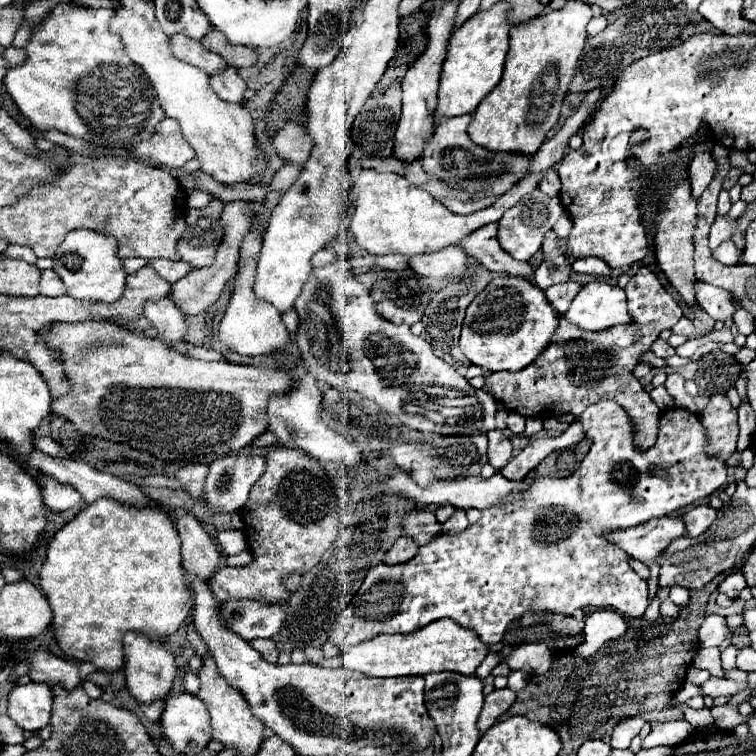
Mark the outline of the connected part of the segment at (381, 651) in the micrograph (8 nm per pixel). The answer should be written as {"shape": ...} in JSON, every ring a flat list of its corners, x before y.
{"shape":[[437,619,429,623,427,627,421,627,419,631,407,633,407,635,377,635,373,639,367,639,355,647,351,647,343,657,345,665,351,671,359,671,367,677,401,677,401,675,427,675,437,671,455,671,463,675,473,675,479,663,487,657,489,649,485,643,479,641,479,637,473,631,467,631,459,627,457,623,451,623,451,619]]}

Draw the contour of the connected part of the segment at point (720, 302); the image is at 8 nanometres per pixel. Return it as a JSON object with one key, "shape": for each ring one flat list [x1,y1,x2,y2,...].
{"shape":[[697,283,697,303,703,311,707,311,713,319,717,321,727,321,735,315,737,305,735,299,729,291,715,287,715,285,707,285,707,283]]}

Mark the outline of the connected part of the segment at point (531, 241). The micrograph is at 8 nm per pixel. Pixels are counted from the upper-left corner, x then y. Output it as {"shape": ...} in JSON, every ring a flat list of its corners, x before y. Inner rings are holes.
{"shape":[[535,189,531,195,525,195,517,205,513,205,511,209,507,209,503,213,503,217,499,219,497,239,499,239,501,247,513,259,529,261,541,249,541,241,543,241,545,231,549,231,553,227,553,223,559,219,561,213,565,213,565,211,563,211,559,197,549,197,549,195,541,193,539,189]]}

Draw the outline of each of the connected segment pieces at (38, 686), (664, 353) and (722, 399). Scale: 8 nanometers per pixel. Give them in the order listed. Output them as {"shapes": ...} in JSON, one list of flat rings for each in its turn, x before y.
{"shapes":[[[27,683,15,685,9,693,7,715,27,731,39,731,47,727,51,717,53,691,47,683]],[[657,339,657,341,653,343,651,351,653,351,657,357,671,357,671,355,675,355,675,349,673,349,667,341,663,341,663,339]],[[713,395,709,407,705,407,699,413,699,417,709,435,707,453,727,461,729,455,735,451,735,443,739,435,737,413,731,409,729,399,725,395]]]}

